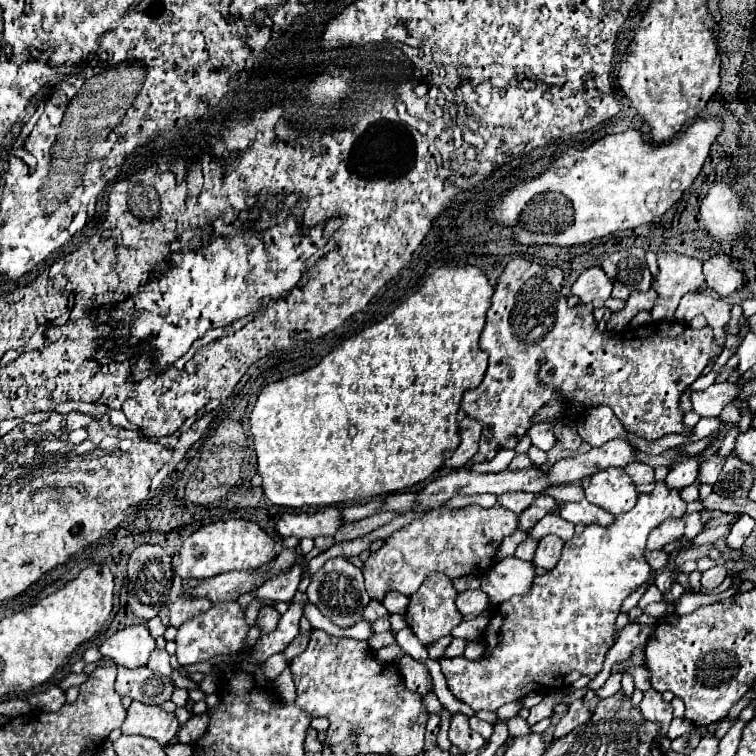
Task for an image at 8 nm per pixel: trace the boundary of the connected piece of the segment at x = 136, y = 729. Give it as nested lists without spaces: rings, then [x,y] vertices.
[[[132,702],[128,708],[128,716],[122,724],[122,734],[142,734],[158,740],[160,744],[168,744],[178,728],[178,718],[162,710],[160,706]]]

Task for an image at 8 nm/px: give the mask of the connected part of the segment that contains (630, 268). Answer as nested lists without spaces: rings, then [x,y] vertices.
[[[626,248],[602,262],[602,270],[614,284],[612,298],[626,300],[634,290],[646,292],[652,286],[652,274],[646,266],[644,254],[642,248]]]

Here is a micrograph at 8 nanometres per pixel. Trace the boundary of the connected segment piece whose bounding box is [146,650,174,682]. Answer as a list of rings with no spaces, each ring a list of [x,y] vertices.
[[[154,650],[148,664],[146,664],[150,670],[160,670],[160,674],[168,676],[170,682],[172,682],[172,664],[170,664],[170,654],[166,650]]]

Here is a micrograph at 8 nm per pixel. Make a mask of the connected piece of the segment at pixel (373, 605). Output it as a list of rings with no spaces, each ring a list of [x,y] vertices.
[[[372,600],[368,606],[366,606],[366,620],[374,622],[374,620],[380,620],[380,618],[388,618],[390,614],[384,610],[384,606],[376,600]]]

